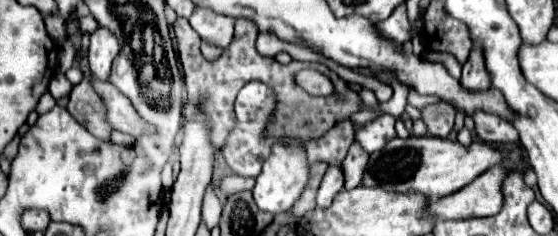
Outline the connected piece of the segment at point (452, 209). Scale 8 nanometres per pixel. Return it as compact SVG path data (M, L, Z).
M491 166L465 188L449 196L429 200L425 216L431 216L435 220L467 220L479 216L493 216L497 214L497 210L501 210L503 178L505 170L501 166Z

